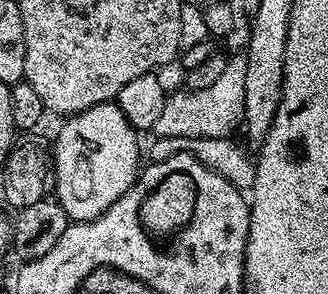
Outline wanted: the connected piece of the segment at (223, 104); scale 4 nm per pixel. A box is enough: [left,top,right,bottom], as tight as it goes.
[155,57,247,138]

